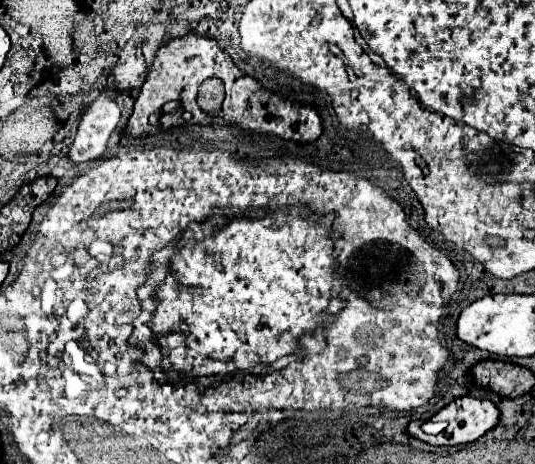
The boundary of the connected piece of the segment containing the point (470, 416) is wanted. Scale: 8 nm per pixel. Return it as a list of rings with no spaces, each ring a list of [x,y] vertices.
[[[459,397],[443,407],[433,421],[447,421],[447,429],[439,435],[421,433],[421,421],[411,421],[407,425],[407,433],[415,439],[427,441],[431,445],[461,445],[479,439],[489,429],[493,429],[499,421],[497,407],[487,399]]]

